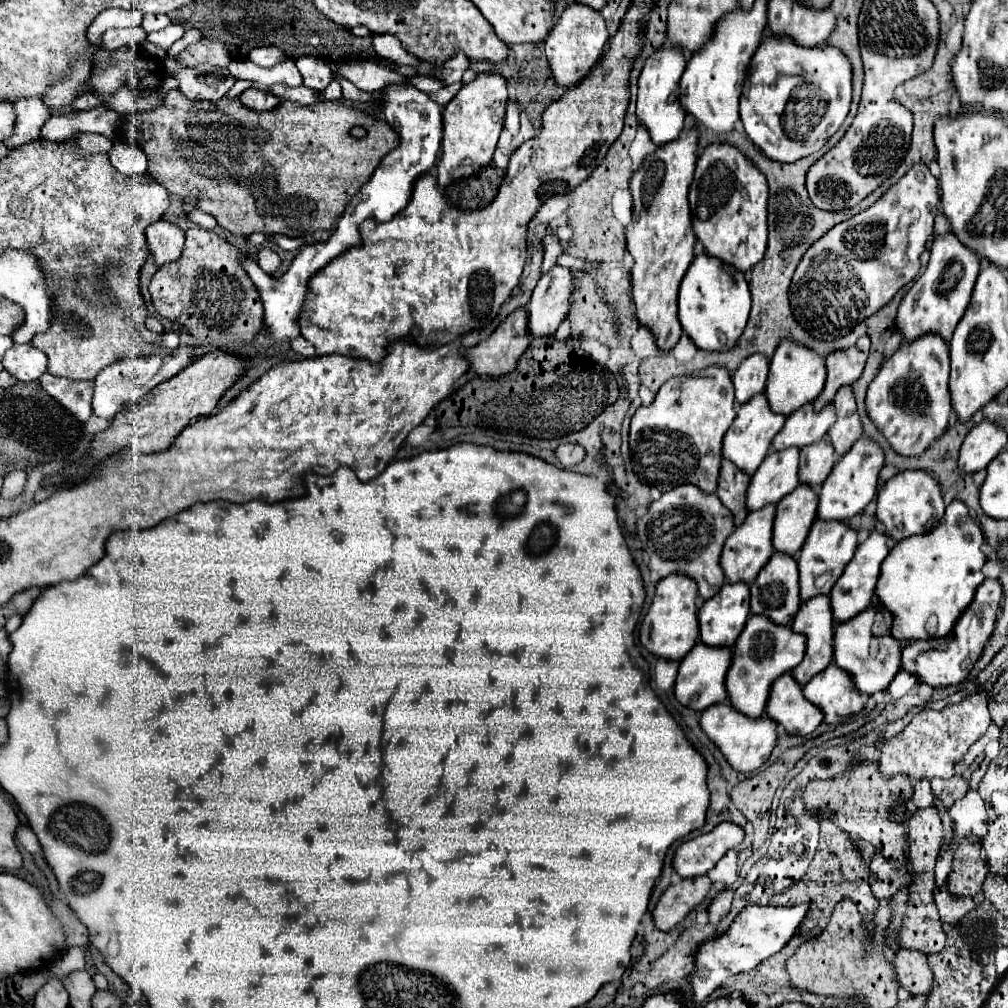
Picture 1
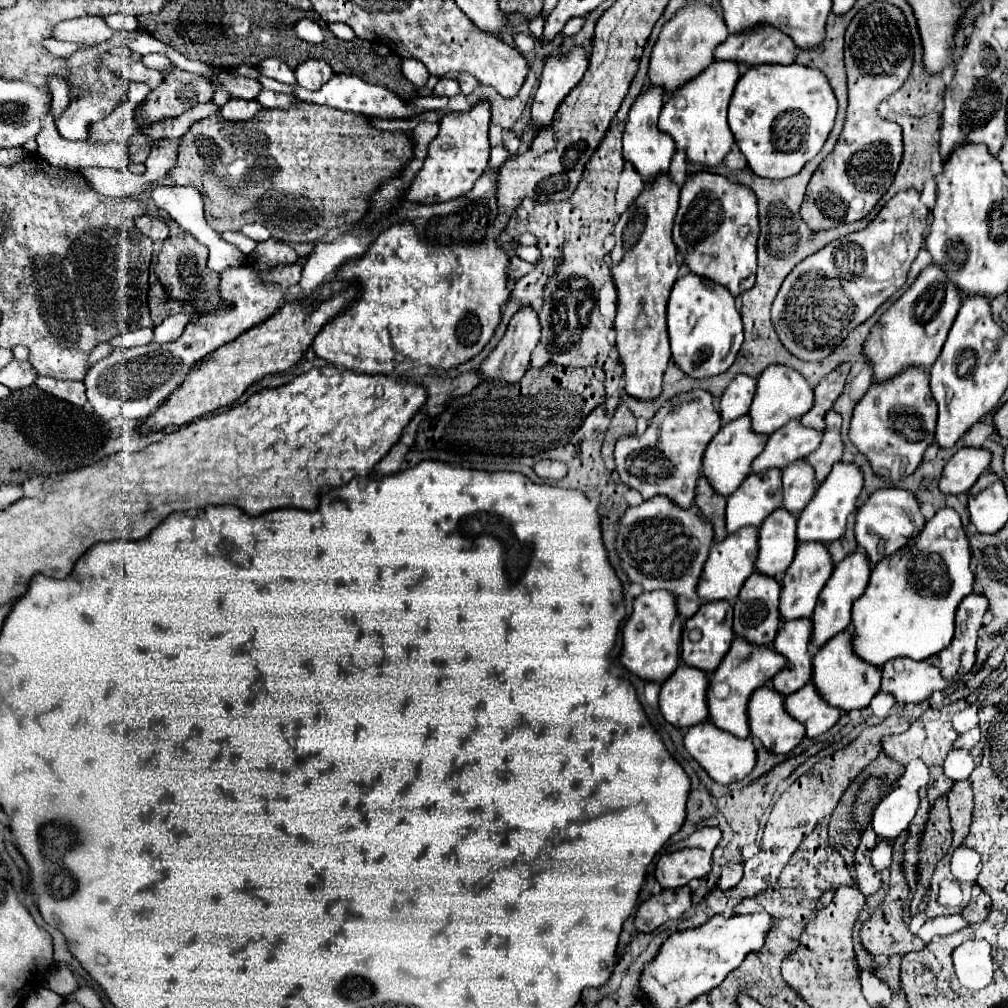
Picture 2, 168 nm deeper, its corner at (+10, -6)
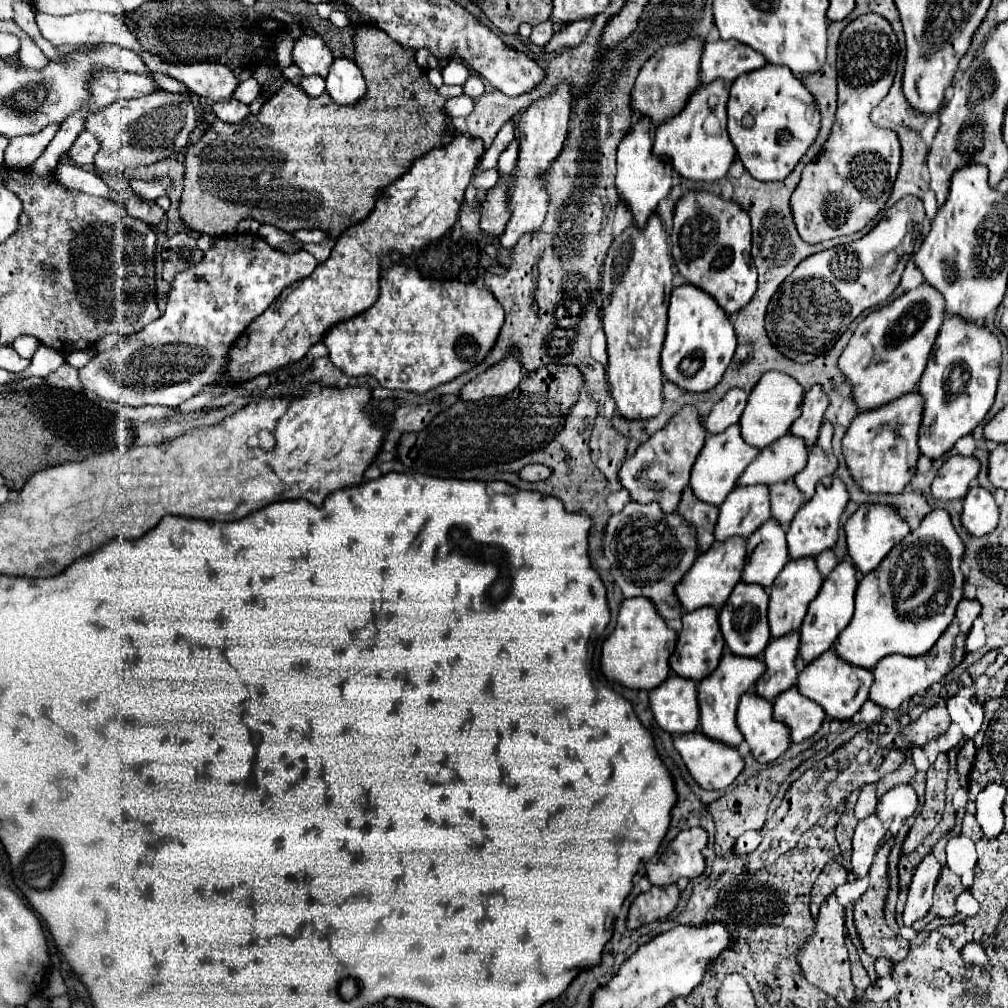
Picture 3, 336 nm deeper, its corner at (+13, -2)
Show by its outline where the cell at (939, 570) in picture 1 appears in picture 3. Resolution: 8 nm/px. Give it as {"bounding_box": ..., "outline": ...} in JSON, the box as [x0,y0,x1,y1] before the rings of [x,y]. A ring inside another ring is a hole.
{"bounding_box":[835,510,965,670],"outline":[[[947,510],[929,512],[923,518],[921,526],[911,534],[907,534],[879,564],[879,568],[875,568],[873,572],[865,574],[859,580],[859,586],[855,592],[855,614],[835,642],[837,656],[853,666],[871,670],[881,658],[891,654],[921,656],[929,652],[931,646],[937,642],[937,638],[945,632],[947,624],[953,620],[955,608],[963,598],[965,578],[963,578],[963,572],[959,570],[963,552],[965,552],[965,546],[961,544],[961,538],[953,528]]]}

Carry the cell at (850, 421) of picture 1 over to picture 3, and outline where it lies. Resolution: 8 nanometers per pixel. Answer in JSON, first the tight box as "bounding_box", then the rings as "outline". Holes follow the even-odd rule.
{"bounding_box":[793,422,837,500],"outline":[[[825,422],[821,426],[817,444],[809,450],[807,466],[793,478],[795,486],[803,492],[807,500],[813,498],[817,482],[825,476],[833,476],[837,470],[837,458],[833,456],[833,450],[831,450],[831,436],[833,436],[833,426]]]}

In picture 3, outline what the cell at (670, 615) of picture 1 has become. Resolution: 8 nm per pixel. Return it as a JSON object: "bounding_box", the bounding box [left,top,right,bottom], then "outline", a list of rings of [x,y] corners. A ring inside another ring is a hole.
{"bounding_box":[599,600,677,690],"outline":[[[623,600],[617,626],[603,642],[599,668],[609,682],[619,682],[629,690],[653,690],[667,680],[669,656],[673,654],[677,634],[667,628],[665,620],[653,616],[653,604],[649,600]]]}

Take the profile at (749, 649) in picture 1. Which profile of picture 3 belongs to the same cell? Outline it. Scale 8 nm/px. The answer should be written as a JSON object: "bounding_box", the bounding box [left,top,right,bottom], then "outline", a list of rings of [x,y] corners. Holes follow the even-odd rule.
{"bounding_box":[697,652,765,748],"outline":[[[729,652],[723,654],[717,670],[697,684],[697,700],[699,700],[699,712],[701,712],[699,722],[701,722],[701,732],[705,736],[725,746],[731,746],[731,748],[737,748],[743,742],[743,736],[735,724],[737,704],[739,704],[739,698],[753,688],[761,672],[765,672],[765,664],[761,664],[759,658],[741,660],[741,656],[729,656]]]}

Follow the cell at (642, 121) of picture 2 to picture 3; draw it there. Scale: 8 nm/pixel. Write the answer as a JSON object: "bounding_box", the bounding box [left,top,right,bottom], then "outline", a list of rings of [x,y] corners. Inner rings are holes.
{"bounding_box":[615,118,673,228],"outline":[[[637,118],[629,136],[619,144],[617,150],[617,176],[615,188],[619,200],[625,202],[629,212],[633,214],[633,222],[637,228],[645,228],[647,220],[657,212],[657,206],[671,192],[673,184],[673,168],[669,164],[661,164],[661,160],[653,160],[653,140],[651,140],[651,122],[647,118]]]}

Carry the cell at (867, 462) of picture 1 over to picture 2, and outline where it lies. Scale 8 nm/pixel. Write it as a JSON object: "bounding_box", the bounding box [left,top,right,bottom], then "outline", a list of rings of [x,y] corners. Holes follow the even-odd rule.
{"bounding_box":[798,462,864,544],"outline":[[[836,462],[832,472],[826,476],[826,480],[818,486],[814,498],[808,502],[808,506],[798,516],[798,542],[822,542],[828,544],[836,538],[840,538],[846,530],[848,516],[856,510],[856,500],[864,488],[864,476],[862,470],[852,462]]]}

